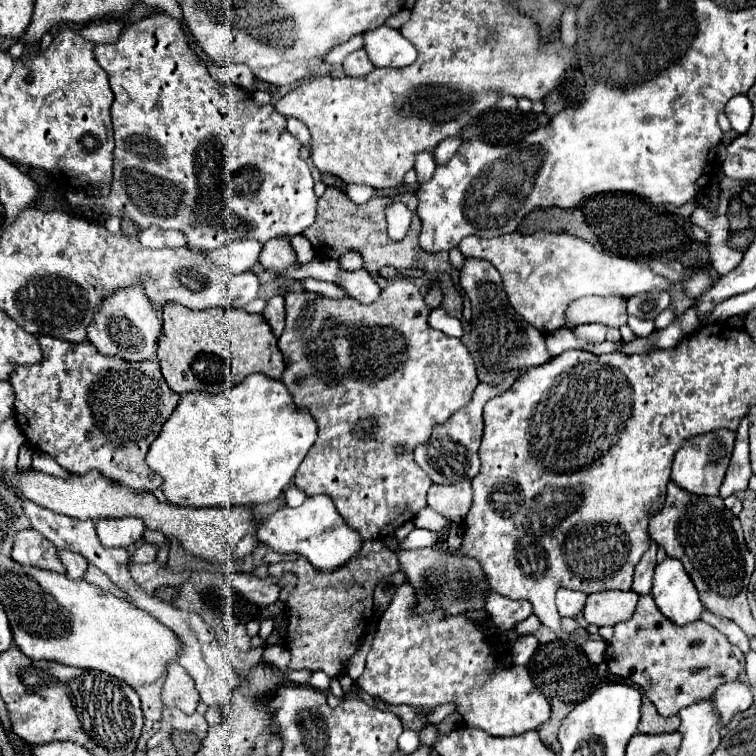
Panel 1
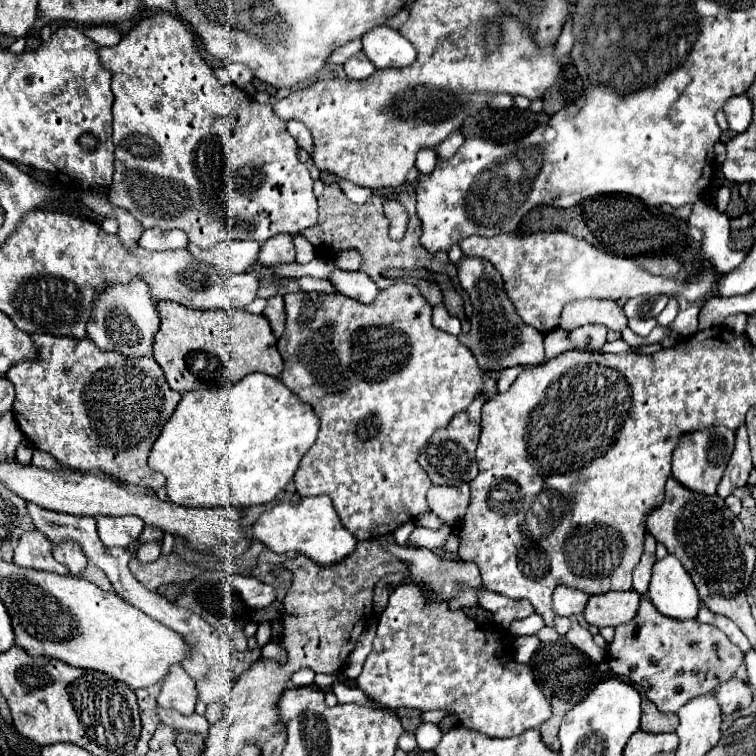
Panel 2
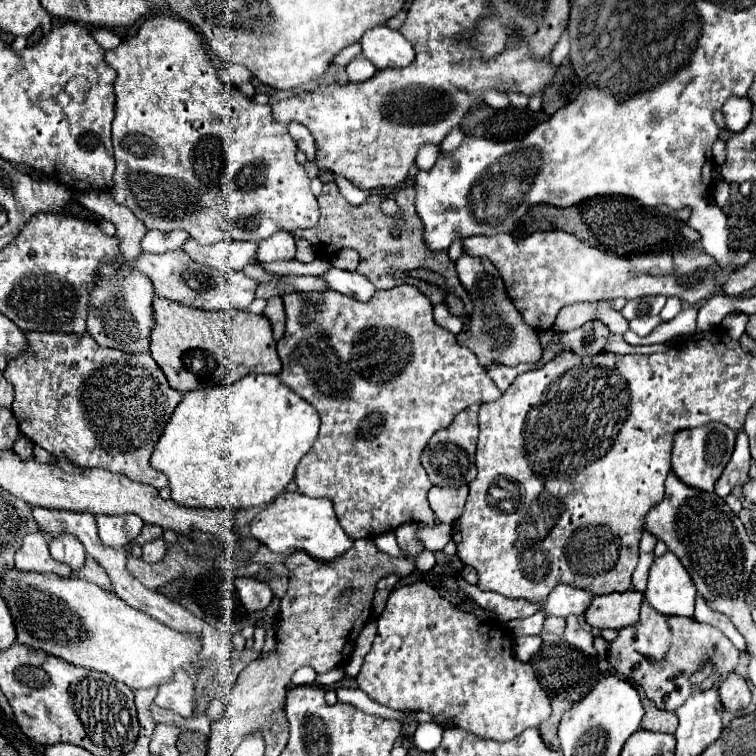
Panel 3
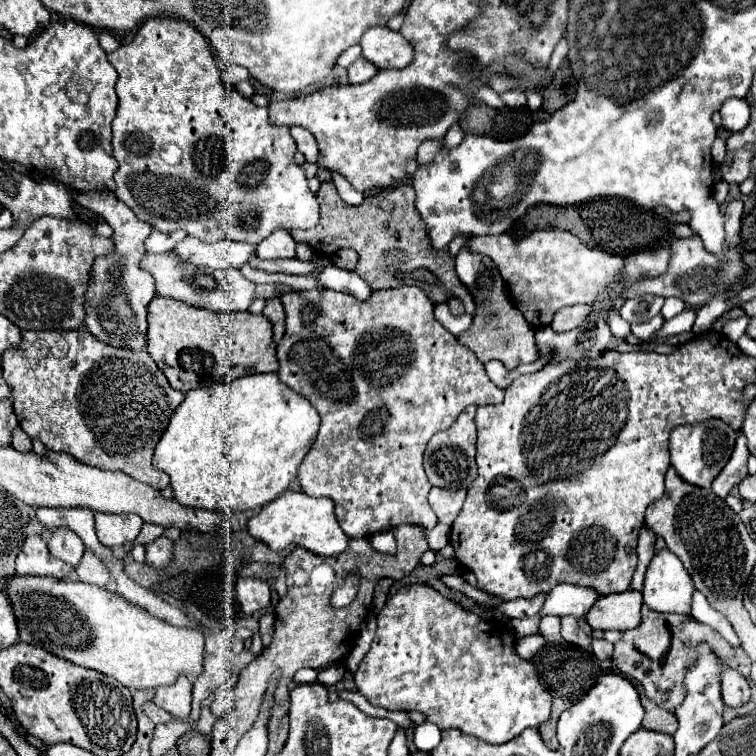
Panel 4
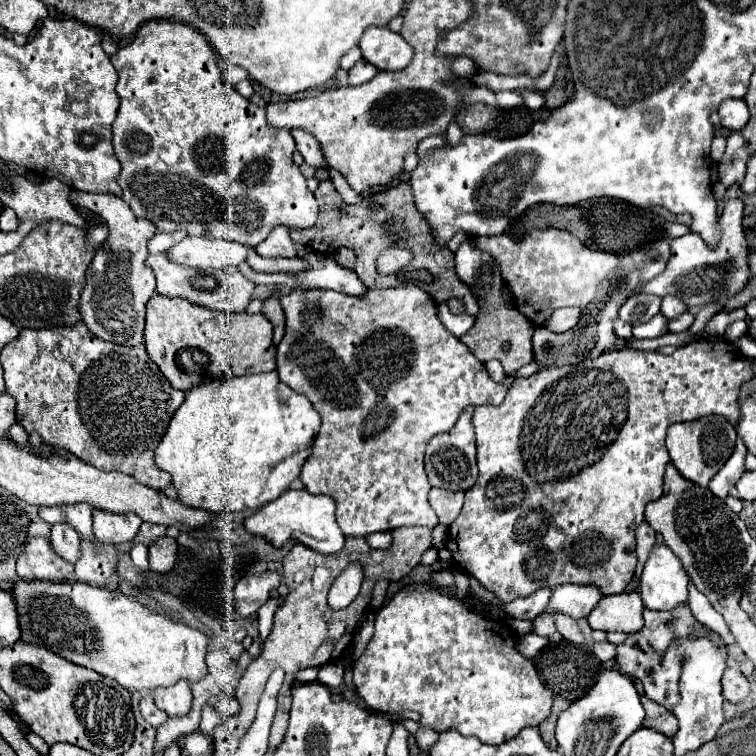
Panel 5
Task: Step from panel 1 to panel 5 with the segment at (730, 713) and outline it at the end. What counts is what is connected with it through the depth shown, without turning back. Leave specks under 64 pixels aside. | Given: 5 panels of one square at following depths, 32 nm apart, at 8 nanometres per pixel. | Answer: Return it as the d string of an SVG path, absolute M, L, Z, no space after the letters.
M726 668L722 676L722 694L728 702L742 702L750 694L750 684L738 668Z

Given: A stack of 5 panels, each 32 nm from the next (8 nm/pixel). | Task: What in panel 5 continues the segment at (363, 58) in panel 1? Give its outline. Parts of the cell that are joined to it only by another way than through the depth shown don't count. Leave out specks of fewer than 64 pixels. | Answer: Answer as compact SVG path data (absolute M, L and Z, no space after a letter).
M358 60L358 62L348 70L348 84L350 84L350 86L364 84L364 82L372 80L376 74L378 74L378 68L376 68L376 66L372 66L372 64L366 62L366 60Z

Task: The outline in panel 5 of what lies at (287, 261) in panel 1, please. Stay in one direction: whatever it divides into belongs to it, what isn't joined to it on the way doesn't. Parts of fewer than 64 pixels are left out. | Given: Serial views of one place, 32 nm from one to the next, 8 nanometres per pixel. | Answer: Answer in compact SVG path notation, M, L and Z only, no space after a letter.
M274 228L270 236L256 246L256 252L264 258L292 258L296 256L296 244L292 242L288 228Z

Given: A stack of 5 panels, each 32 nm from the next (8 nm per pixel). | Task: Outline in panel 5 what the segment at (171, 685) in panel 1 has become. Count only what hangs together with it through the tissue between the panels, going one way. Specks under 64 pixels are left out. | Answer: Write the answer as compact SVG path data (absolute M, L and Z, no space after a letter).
M178 680L174 686L156 688L154 704L168 716L186 716L192 706L192 692L188 680Z

